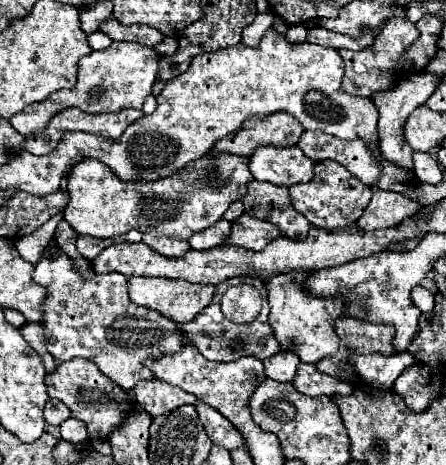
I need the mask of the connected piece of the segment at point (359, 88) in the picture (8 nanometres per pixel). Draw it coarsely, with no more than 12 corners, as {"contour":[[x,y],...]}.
{"contour":[[389,18],[375,44],[339,50],[343,90],[373,96],[401,80],[399,58],[419,32]]}

